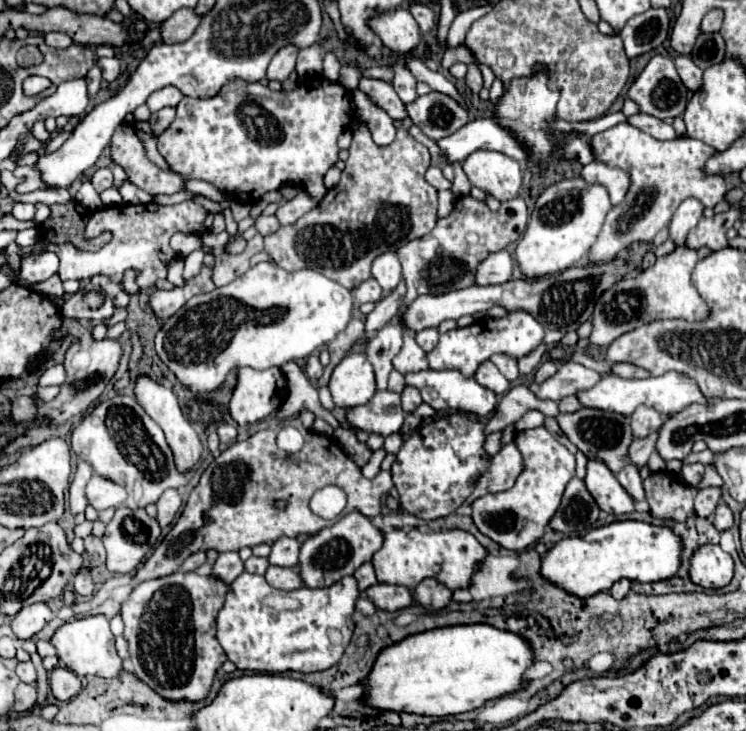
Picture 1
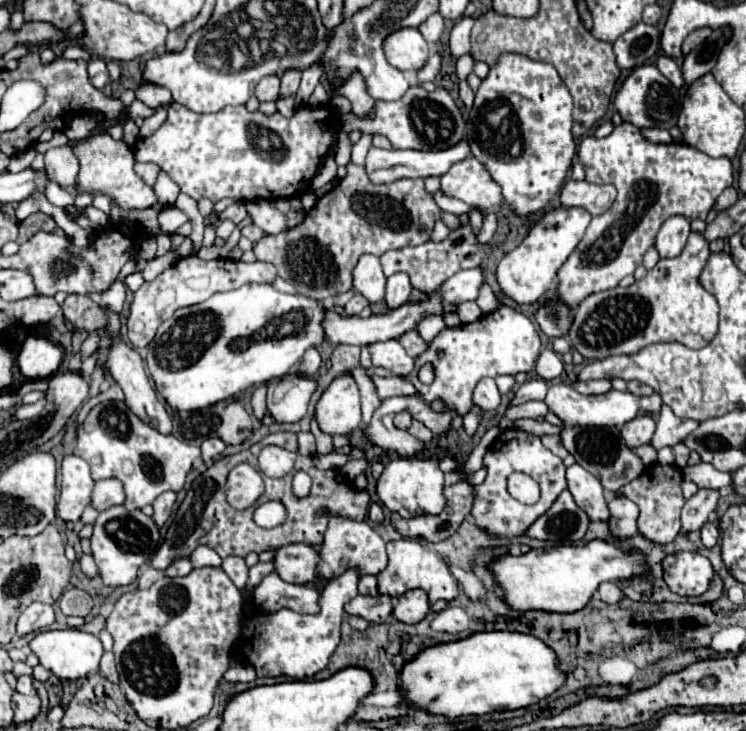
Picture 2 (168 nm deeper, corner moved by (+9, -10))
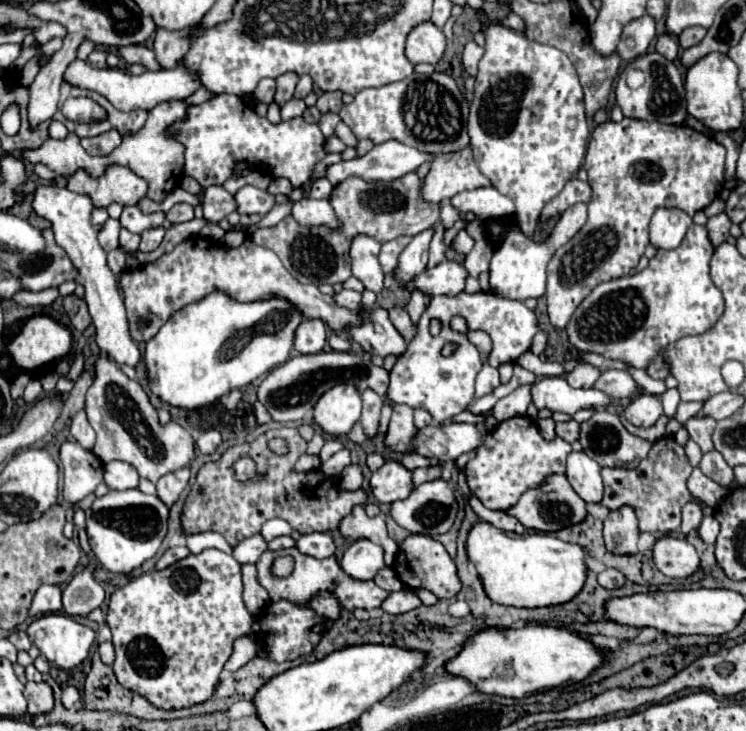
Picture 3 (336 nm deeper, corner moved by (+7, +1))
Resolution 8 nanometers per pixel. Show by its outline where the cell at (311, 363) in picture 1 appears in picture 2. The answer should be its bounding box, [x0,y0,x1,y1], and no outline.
[300,347,322,377]

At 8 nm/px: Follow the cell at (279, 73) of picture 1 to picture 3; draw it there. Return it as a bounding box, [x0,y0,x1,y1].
[254,78,276,104]

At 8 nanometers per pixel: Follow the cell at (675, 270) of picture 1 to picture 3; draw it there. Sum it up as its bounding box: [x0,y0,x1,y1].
[566,224,724,368]

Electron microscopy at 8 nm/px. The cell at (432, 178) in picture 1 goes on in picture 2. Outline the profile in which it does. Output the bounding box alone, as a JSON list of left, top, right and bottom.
[434,191,478,215]

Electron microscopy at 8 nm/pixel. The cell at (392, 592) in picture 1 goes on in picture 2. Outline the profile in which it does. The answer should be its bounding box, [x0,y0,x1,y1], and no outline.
[346,595,392,623]

